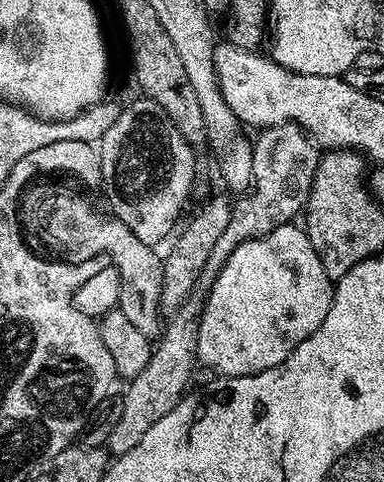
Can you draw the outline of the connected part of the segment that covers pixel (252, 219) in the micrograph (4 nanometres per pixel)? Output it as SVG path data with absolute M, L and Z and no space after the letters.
M276 124L270 128L260 129L251 144L253 154L253 182L251 187L238 200L232 201L231 222L227 222L227 230L215 241L210 256L207 258L205 271L191 290L188 300L184 300L172 313L173 316L164 321L161 335L156 341L151 358L139 374L128 381L129 384L121 396L123 414L119 414L119 422L111 429L108 451L114 457L127 454L131 446L139 446L139 438L163 418L163 414L171 414L175 406L185 397L190 387L189 379L193 376L193 364L197 359L197 322L205 309L205 298L209 288L217 279L219 270L223 268L229 255L245 240L254 240L260 236L271 234L284 224L292 224L302 215L305 198L309 194L313 175L317 169L319 152L309 145L310 137L297 124Z

